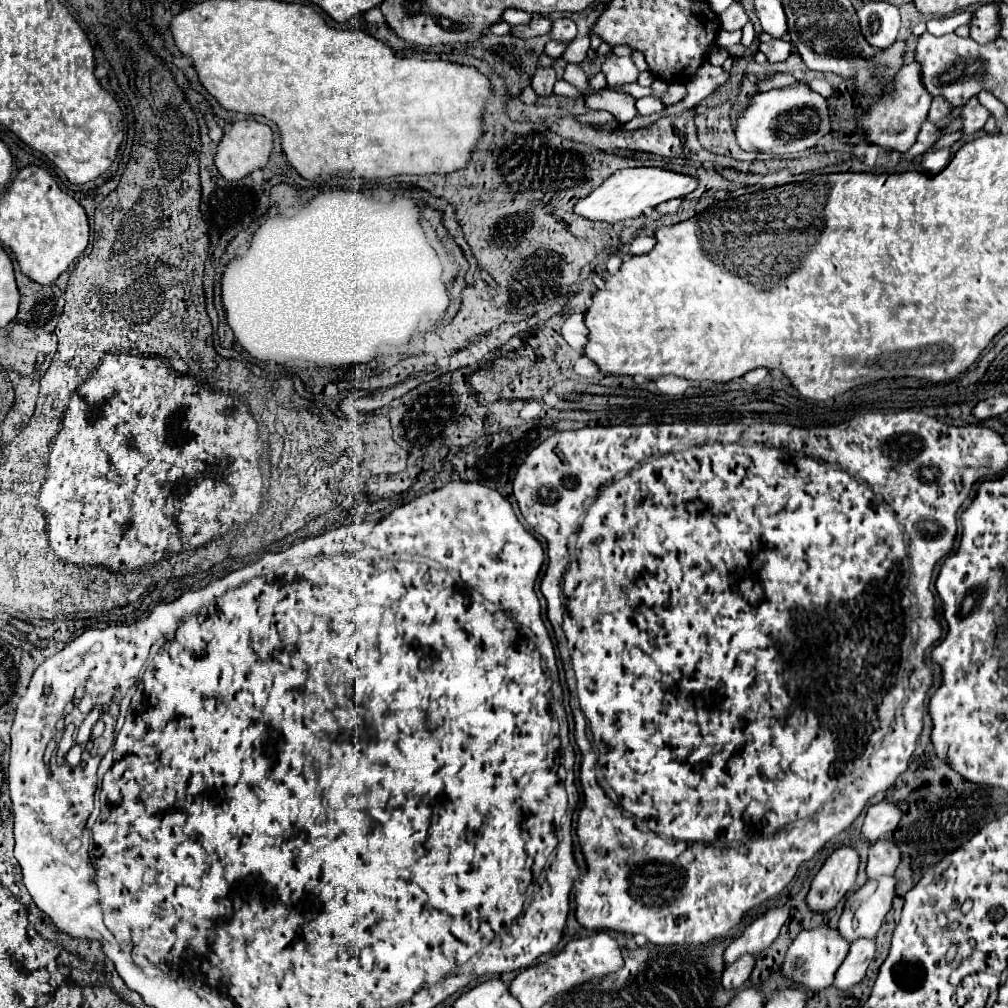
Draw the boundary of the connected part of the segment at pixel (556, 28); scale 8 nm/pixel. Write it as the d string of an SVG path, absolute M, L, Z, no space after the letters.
M556 19L552 23L550 37L558 43L570 43L576 37L576 23L570 19Z

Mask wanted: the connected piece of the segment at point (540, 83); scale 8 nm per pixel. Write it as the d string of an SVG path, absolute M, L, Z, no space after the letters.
M552 67L538 69L532 77L532 89L536 91L538 97L550 97L554 83L556 83L556 73L554 73Z

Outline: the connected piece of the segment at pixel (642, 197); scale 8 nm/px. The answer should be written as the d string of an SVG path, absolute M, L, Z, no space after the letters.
M656 167L622 169L622 171L612 173L586 199L580 199L576 203L574 213L584 217L584 219L588 219L588 221L618 223L618 221L640 217L646 209L656 207L656 205L660 205L664 201L670 201L670 199L676 199L676 197L684 197L684 195L692 193L696 187L698 187L698 181L694 177L690 177L690 175L676 175L676 173L666 171L666 169L656 169Z

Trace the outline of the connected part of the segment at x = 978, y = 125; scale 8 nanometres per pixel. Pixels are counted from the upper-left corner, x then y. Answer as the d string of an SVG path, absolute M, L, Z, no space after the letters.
M974 97L968 105L964 105L962 109L960 109L960 119L962 119L962 133L968 137L968 135L974 135L976 131L980 131L980 129L984 129L984 125L986 125L986 121L990 119L990 111L986 109L986 107L982 107L980 103L978 103L978 99Z

